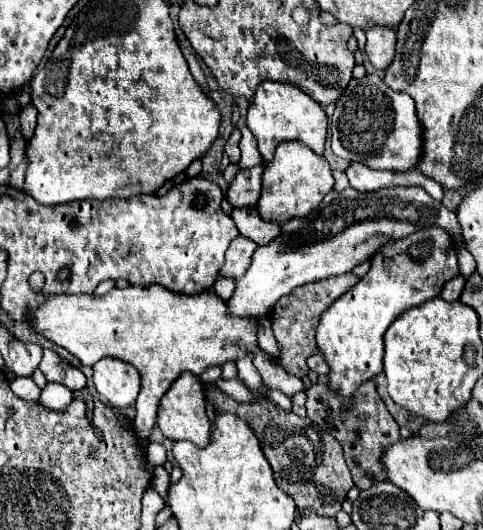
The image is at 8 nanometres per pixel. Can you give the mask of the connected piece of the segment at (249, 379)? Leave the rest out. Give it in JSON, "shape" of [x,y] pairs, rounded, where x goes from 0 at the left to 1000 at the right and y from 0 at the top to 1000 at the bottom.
{"shape":[[[520,668],[503,672],[499,683],[491,683],[491,694],[495,694],[495,709],[491,709],[495,717],[503,717],[520,736],[536,736],[540,732],[545,717],[540,717],[532,694],[524,691],[524,672]]]}

